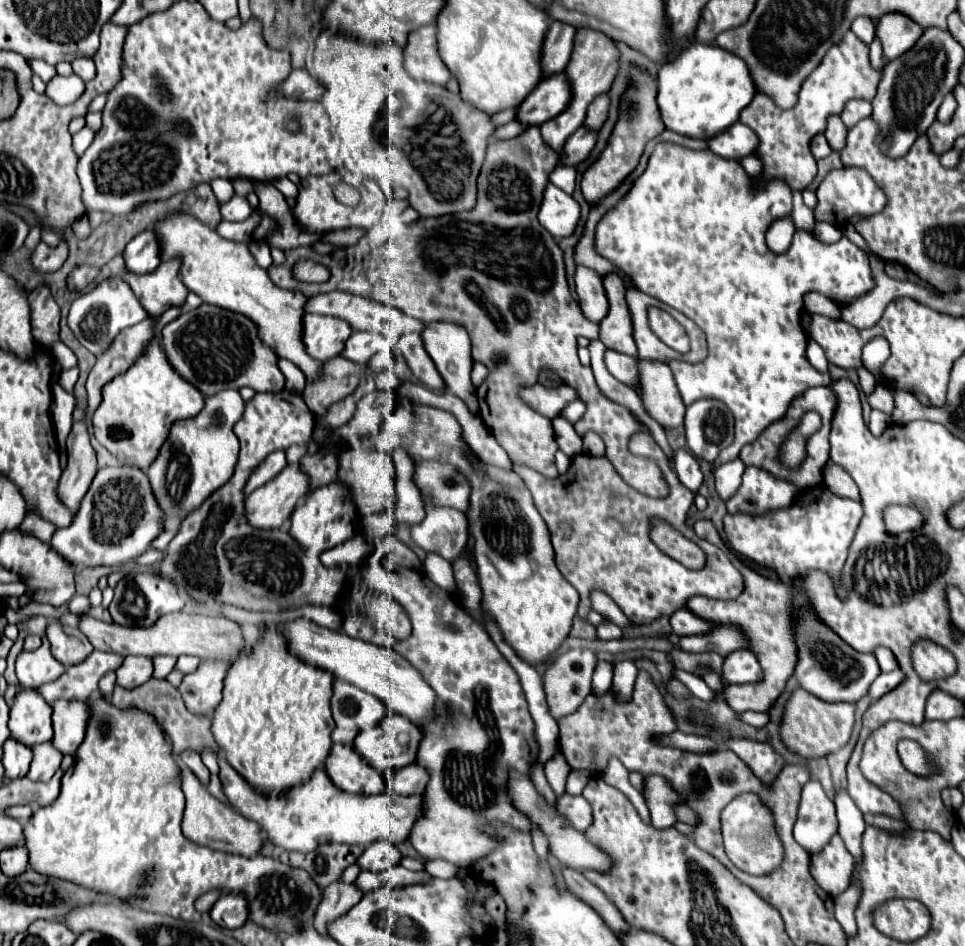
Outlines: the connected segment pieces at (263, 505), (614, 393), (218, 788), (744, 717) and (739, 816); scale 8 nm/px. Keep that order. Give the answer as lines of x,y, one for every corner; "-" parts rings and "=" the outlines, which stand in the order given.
288,464
280,474
246,496
246,516
256,528
280,528
296,502
310,490
310,478
300,464
=
592,340
590,346
590,356
592,356
592,370
594,370
594,378
596,378
596,384
598,384
598,390
602,396
606,396
608,400
620,404
620,406
626,406
634,416
638,416
652,432
654,440
660,444
660,448
666,452
666,456
670,458
670,468
675,471
673,454
674,451
668,442
666,442
666,434
664,434
664,428
646,412
646,408
642,406
642,400
640,396
632,390
632,388
626,388
622,386
616,378
612,378
606,370
606,364
604,364
604,352
606,352
606,346
600,342
600,340
=
211,775
210,776
210,782
207,786
208,792
210,792
211,795
213,795
215,798
220,800
226,805
230,805
227,798
223,794
221,782
219,780
218,775
=
753,711
738,713
738,719
756,728
765,726
770,720
768,713
=
740,794
722,810
722,836
728,858
734,862
734,866
748,874
768,874
776,870
784,858
782,844
774,830
772,812
760,802
756,794

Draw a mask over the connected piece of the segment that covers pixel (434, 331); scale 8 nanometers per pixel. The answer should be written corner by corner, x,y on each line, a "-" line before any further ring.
432,322
426,324
424,332
422,332
422,340
424,340
424,348
430,354
430,358
436,364
436,370
440,372
446,390
458,398
462,398
472,414
478,414
478,400
476,400
476,390
470,382
470,372
472,372
472,356
470,356
470,338
468,332
458,326
458,324
448,324
448,322

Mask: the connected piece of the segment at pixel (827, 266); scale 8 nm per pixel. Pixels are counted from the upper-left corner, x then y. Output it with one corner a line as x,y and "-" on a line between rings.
660,142
656,146
656,150
652,152
650,160
648,160
648,168
646,172
634,182
632,190
624,196
624,200
614,208
610,210
602,222
598,224
596,228
596,250
612,260
616,266
620,266
634,282
634,286
642,292
646,292
648,296
654,296
658,300
662,300
664,304
680,310
684,316
692,318
692,322
702,328
702,332
706,334
706,342
708,342
708,356
704,362
700,364
686,364
686,362
670,362
670,368
674,372
674,378
676,378
676,384
678,384
678,390
684,398
686,404
692,404
700,398
716,398
716,400
724,400
726,406
732,410
734,418
736,418
736,438
734,442
724,448
718,456
718,460
714,462
714,466
718,464
724,464
724,462
730,462
734,460
742,446
750,444
752,440
756,440
756,436
760,436
760,432
764,428
768,428
768,424
780,420
780,416
784,416
784,412
788,410
788,404
800,396
800,392
806,392
808,388
814,388
814,386
830,386
832,384
832,378
830,374
822,374
818,372
806,358
806,334
802,332
802,324
800,324
800,316
802,316
802,298
804,294
808,292
820,292
822,296
830,298
835,304
842,304
842,306
848,306
852,304
856,298
860,296
866,296
872,288
874,288
874,276
872,276
872,270
870,270
870,264
868,264
868,256
858,248
854,246
846,236
842,236
840,242
836,244
822,244
818,240
814,240
812,234
808,232
796,232
794,234
794,242
792,246
788,248
788,252
784,254
774,254
772,250
768,250
766,242
764,242
764,236
766,236
766,230
770,228
770,224
778,218
784,218
784,216
790,216
790,202
792,202
792,190
780,182
780,180
772,180
768,182
764,188
760,190
752,190
752,178
746,176
744,168
738,164
738,160
724,160
708,150
690,150
690,148
684,148
684,146
678,146
678,144
672,144
672,142

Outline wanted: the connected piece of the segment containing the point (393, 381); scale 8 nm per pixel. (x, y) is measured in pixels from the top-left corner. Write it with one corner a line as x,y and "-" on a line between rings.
380,372
376,376
376,388
378,390
384,390
388,394
394,394
400,386
402,386
402,380
396,378
396,374
392,374
392,372

